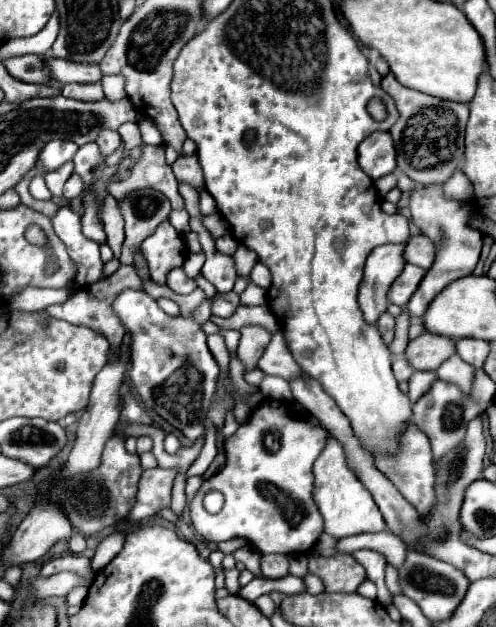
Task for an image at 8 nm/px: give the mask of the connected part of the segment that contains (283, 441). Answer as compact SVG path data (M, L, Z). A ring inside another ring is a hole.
M262 401L250 415L246 423L238 427L238 431L224 441L226 451L226 465L206 479L198 489L194 501L190 503L190 517L196 533L212 543L228 541L228 539L248 539L260 553L308 553L312 545L316 545L318 535L322 533L322 523L314 523L314 501L312 501L312 463L326 447L328 431L318 425L310 423L308 419L294 417L290 407L280 401ZM208 491L220 491L224 495L224 507L218 515L210 515L202 507L202 499Z

